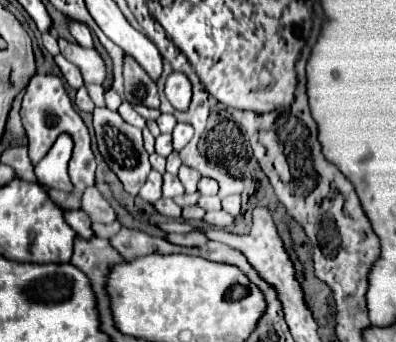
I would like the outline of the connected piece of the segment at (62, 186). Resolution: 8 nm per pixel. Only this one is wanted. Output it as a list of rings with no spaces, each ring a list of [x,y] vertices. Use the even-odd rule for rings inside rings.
[[[67,133],[59,135],[57,141],[49,149],[49,153],[35,167],[35,177],[43,187],[71,193],[73,185],[71,185],[71,179],[67,173],[67,163],[71,159],[71,151],[73,151],[71,135],[67,135]]]

